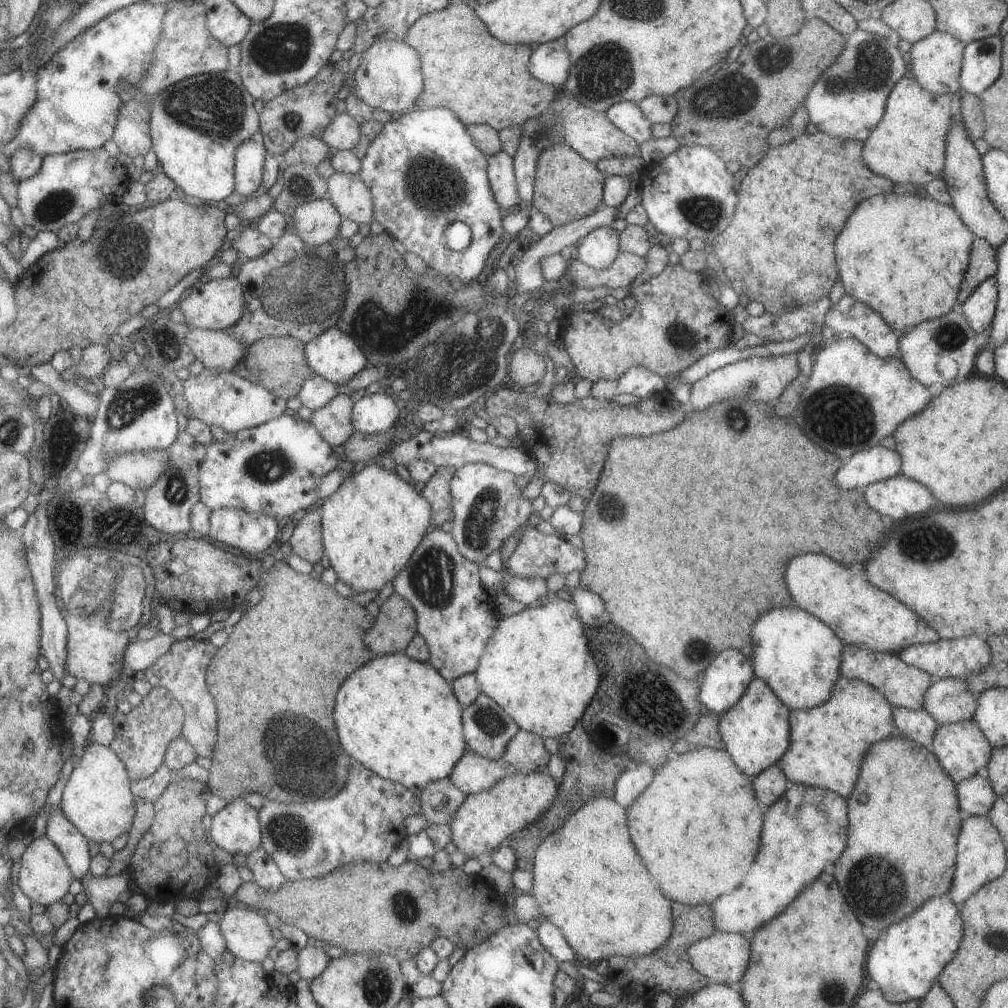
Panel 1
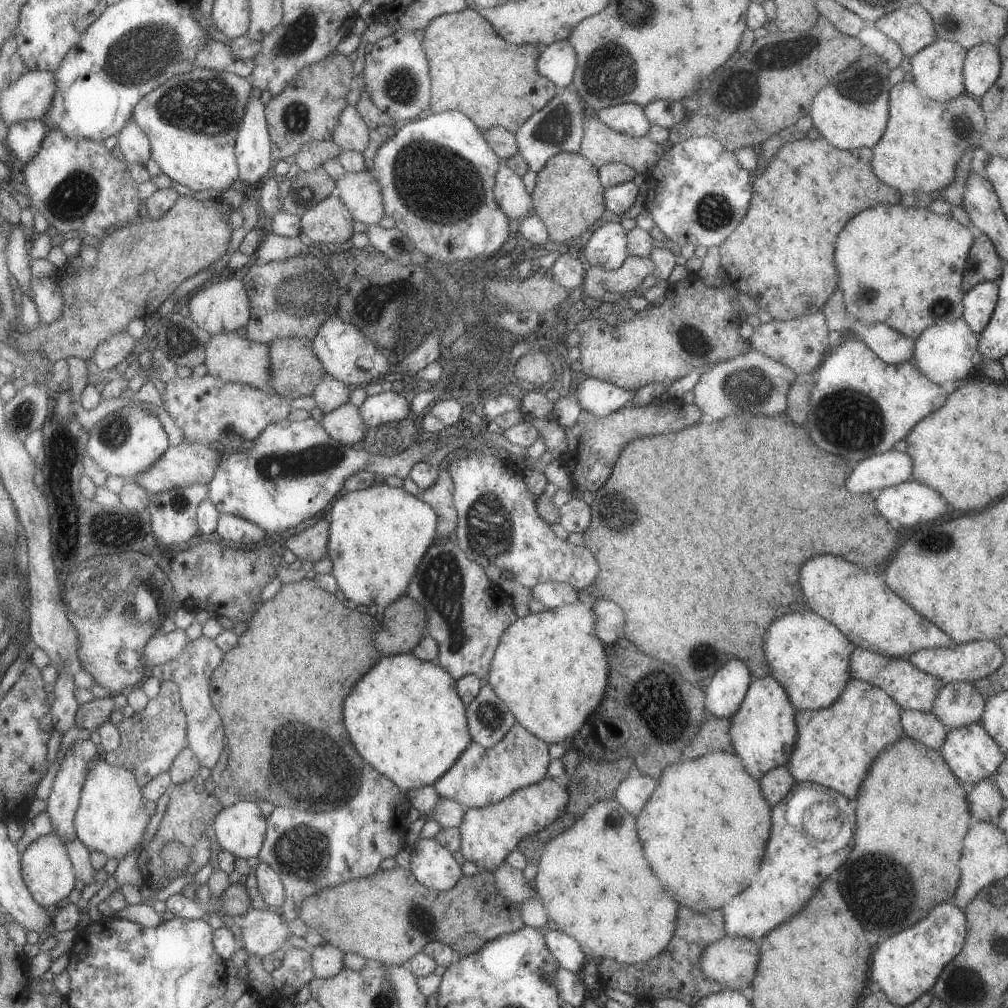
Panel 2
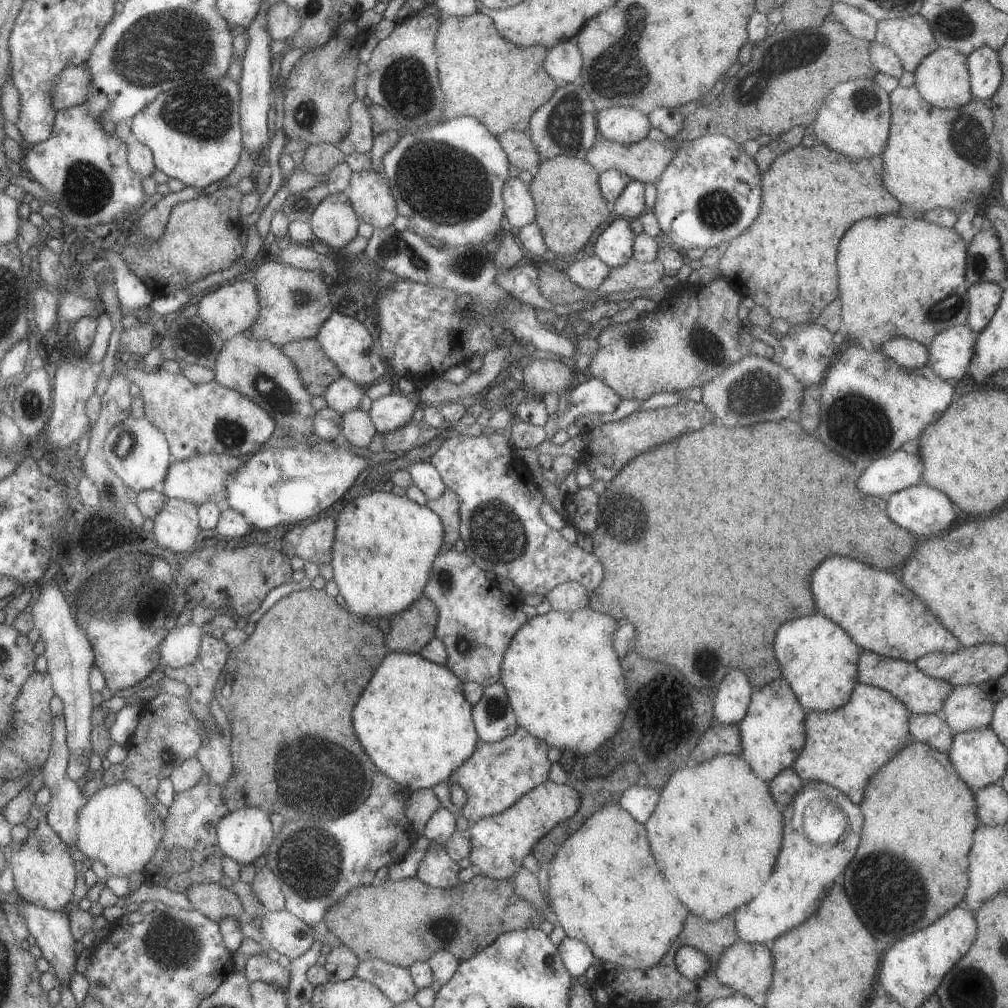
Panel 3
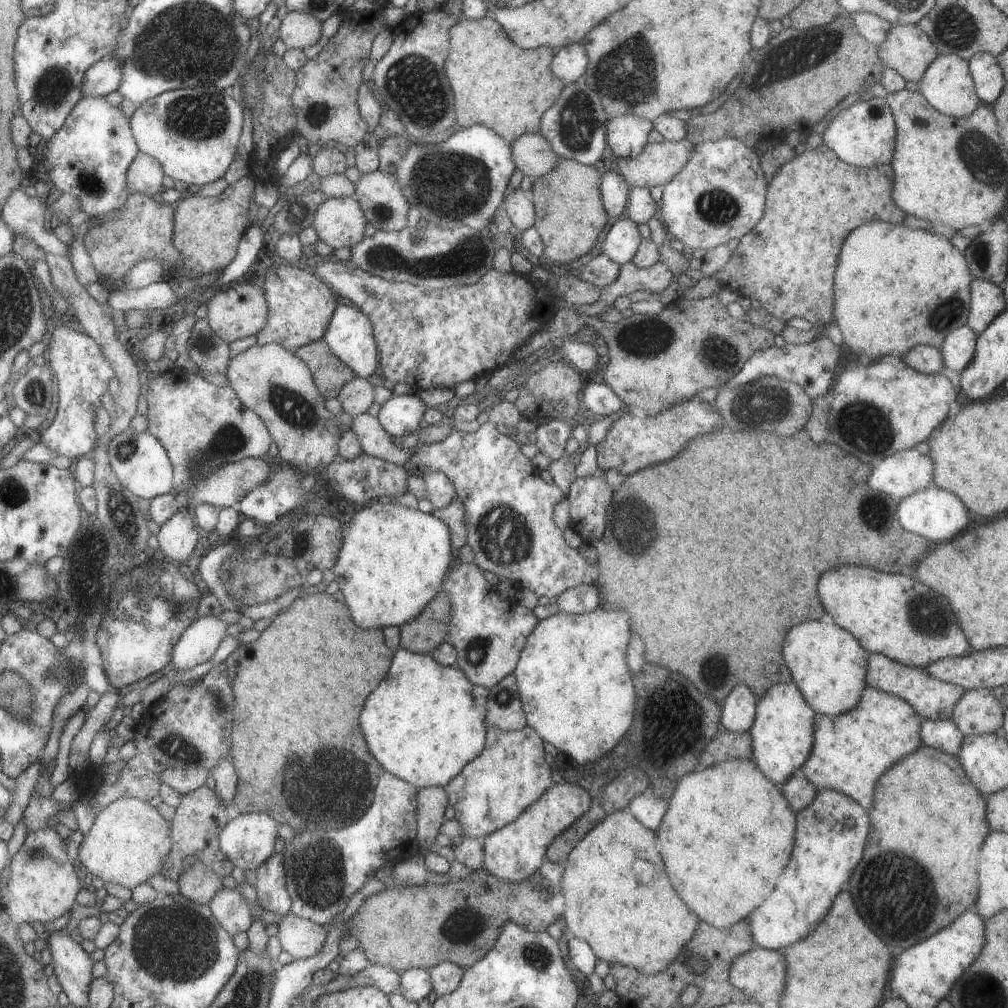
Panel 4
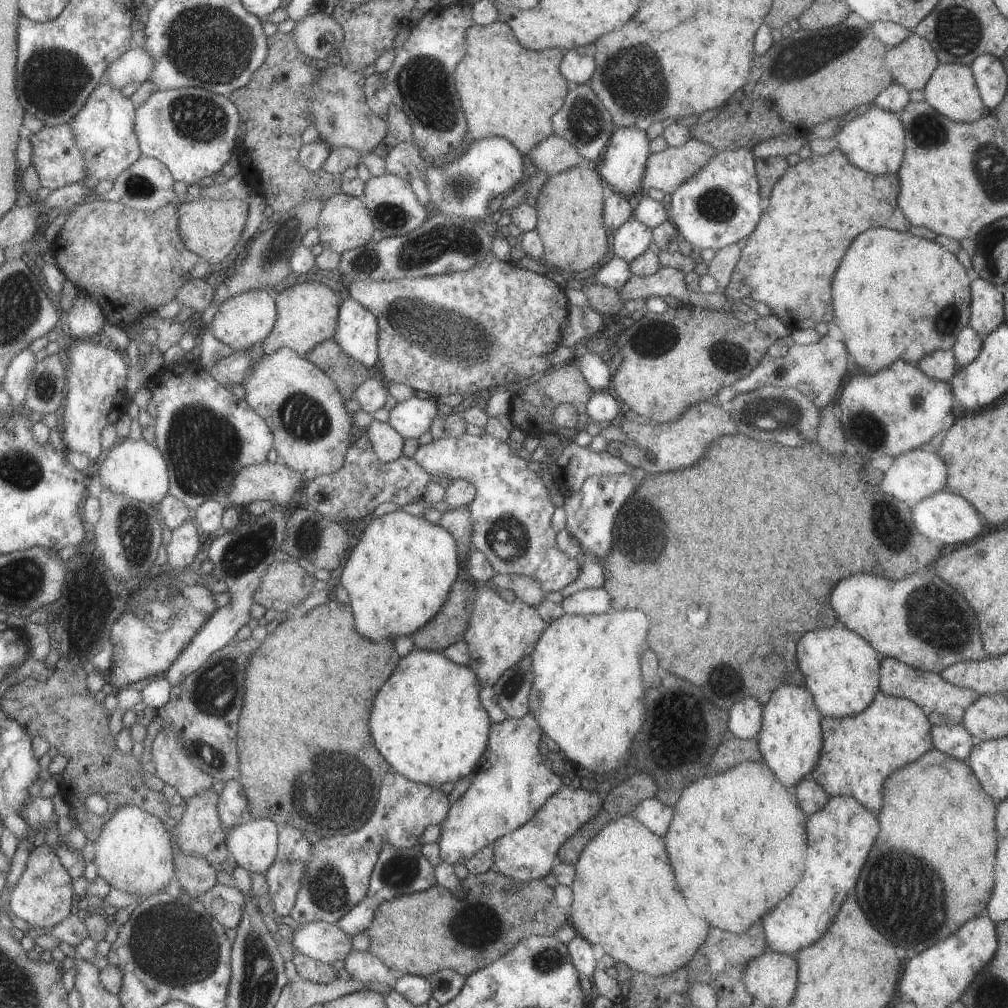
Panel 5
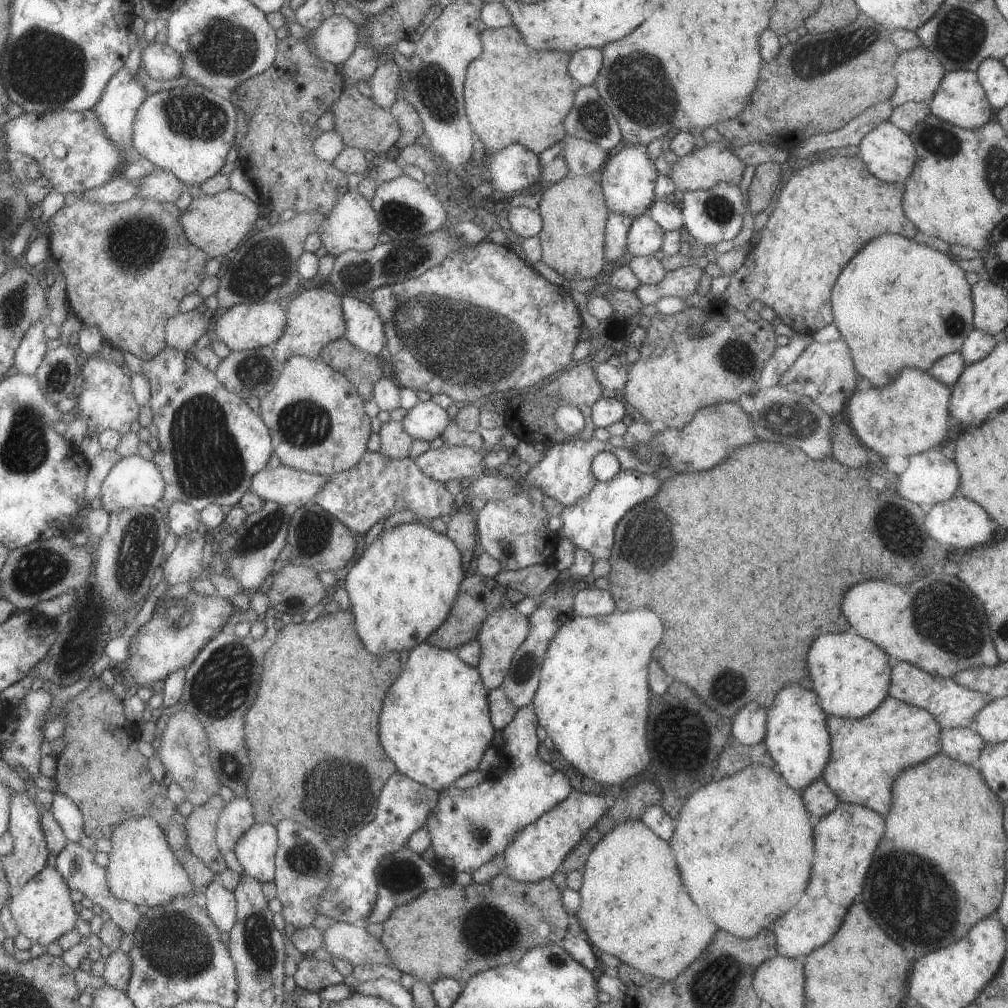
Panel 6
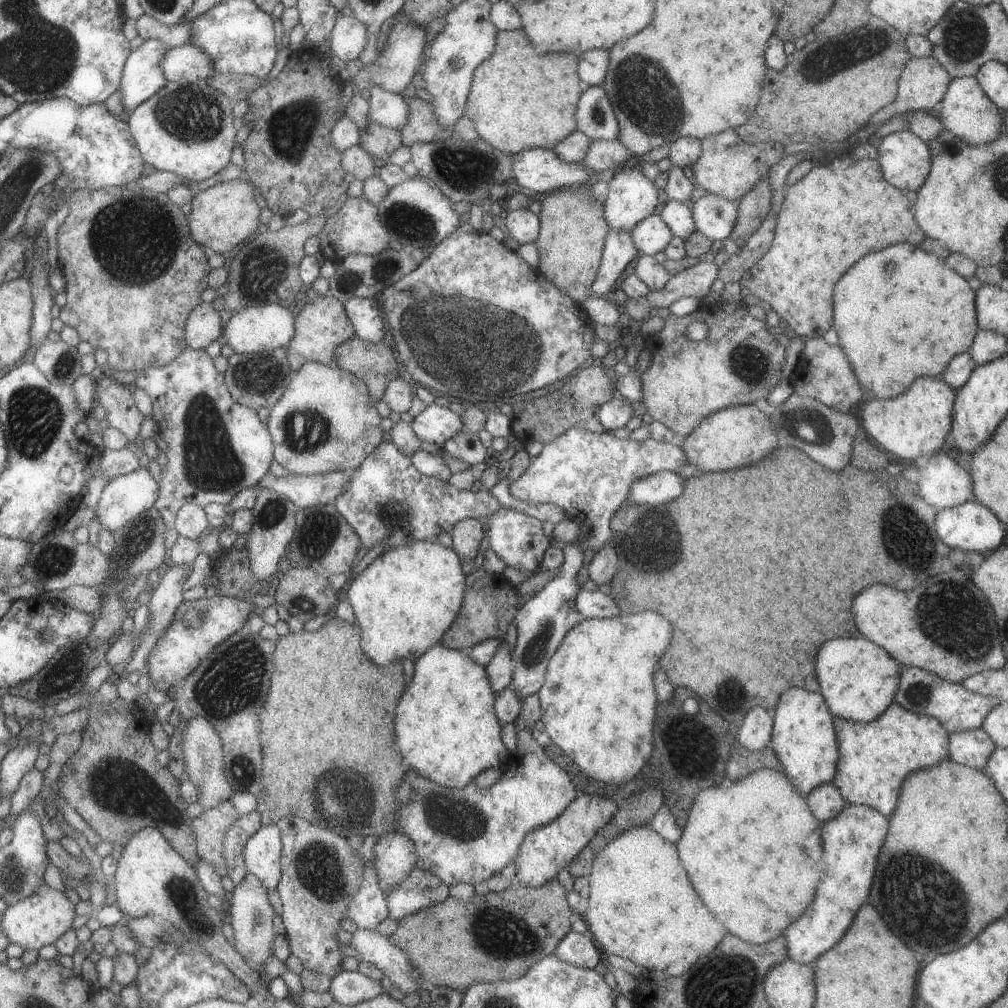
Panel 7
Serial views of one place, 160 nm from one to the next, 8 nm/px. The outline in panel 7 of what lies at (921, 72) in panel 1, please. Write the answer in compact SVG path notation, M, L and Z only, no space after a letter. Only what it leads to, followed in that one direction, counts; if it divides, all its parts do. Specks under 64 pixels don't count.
M974 76L951 79L938 107L939 120L944 128L969 146L993 142L1003 132L1004 113L989 100Z

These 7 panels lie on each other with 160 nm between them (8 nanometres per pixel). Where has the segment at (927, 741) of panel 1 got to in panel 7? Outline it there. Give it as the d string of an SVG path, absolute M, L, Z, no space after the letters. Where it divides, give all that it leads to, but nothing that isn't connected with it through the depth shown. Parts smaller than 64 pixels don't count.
M982 728L948 733L947 758L957 764L985 772L989 755L995 749L995 743Z

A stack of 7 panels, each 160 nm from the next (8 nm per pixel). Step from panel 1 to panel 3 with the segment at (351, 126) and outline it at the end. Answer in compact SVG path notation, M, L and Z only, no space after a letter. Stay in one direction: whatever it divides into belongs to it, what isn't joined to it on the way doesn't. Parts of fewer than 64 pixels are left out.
M355 99L348 108L350 127L345 138L337 146L347 157L352 154L367 154L372 147L372 118L368 102Z

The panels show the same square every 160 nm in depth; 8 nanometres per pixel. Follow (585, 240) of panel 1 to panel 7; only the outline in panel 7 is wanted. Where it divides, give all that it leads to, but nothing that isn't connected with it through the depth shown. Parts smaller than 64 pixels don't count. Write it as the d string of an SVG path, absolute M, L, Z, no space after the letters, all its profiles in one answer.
M659 215L646 216L630 230L630 237L638 252L654 255L669 244L674 234Z

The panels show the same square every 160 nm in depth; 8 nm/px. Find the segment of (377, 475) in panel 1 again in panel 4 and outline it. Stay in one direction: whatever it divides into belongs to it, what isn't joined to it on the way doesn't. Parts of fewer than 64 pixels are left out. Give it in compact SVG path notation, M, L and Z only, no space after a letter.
M371 502L353 513L345 525L340 549L330 571L344 596L352 621L362 629L398 626L415 618L442 590L441 583L451 566L450 534L447 525L432 513L422 513L397 502Z

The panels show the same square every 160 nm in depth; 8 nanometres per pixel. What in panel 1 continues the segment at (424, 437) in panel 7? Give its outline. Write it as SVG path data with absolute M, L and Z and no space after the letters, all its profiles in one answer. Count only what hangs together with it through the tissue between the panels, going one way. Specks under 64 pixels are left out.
M380 390L352 402L352 425L363 434L377 434L395 426L399 409L393 394Z

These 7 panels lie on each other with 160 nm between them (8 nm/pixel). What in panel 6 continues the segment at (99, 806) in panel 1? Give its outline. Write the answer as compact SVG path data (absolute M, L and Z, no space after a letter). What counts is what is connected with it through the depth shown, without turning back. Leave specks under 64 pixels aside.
M131 818L112 831L111 852L108 854L106 882L113 897L128 901L142 909L163 906L171 902L177 894L189 897L195 891L177 858L167 845L164 833L151 818Z

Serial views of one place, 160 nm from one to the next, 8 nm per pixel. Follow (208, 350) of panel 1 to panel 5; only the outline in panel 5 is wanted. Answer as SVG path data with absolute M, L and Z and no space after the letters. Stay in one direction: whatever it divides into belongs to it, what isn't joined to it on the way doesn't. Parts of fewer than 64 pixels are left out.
M281 347L273 354L265 355L256 361L241 386L245 390L244 401L249 408L263 419L272 434L272 448L278 460L291 470L301 473L305 481L322 474L337 472L344 463L347 449L361 436L361 427L353 423L353 414L345 410L344 398L336 384L318 369L305 356L294 353L289 347Z

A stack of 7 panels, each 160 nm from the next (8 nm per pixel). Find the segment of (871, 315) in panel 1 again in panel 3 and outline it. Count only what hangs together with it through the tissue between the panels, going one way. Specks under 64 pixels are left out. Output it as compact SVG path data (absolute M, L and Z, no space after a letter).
M889 337L879 349L906 369L918 369L928 364L927 347L907 337Z

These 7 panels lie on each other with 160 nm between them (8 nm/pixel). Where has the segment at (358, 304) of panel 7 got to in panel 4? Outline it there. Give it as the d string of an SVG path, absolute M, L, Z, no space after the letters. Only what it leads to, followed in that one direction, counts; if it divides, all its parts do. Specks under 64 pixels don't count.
M350 303L336 306L322 340L329 350L355 373L355 377L367 378L373 374L377 366L378 352L372 324L361 309Z

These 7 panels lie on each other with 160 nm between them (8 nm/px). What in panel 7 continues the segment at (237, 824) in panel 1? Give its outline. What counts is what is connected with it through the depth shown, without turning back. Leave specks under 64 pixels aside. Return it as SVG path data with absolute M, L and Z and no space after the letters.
M276 824L260 825L245 843L243 854L247 873L251 873L266 890L275 889L282 874L280 870L280 830Z

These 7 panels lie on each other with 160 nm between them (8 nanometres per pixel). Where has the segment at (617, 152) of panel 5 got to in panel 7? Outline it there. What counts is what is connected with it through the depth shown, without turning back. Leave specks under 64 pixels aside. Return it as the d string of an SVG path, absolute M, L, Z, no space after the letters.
M621 168L607 183L603 218L610 229L630 230L649 216L657 204L657 188L637 168Z

